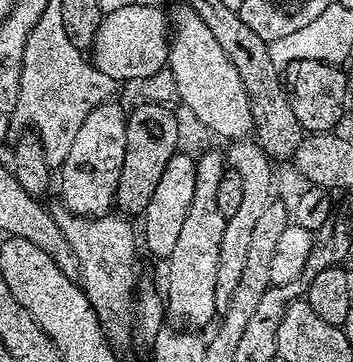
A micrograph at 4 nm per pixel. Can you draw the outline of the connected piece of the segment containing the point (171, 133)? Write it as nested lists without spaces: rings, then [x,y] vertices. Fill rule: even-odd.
[[[141,103],[137,108],[130,110],[126,118],[127,145],[123,158],[122,173],[119,175],[115,207],[118,212],[126,216],[144,216],[148,203],[151,201],[152,194],[162,178],[163,169],[171,161],[174,154],[179,151],[181,143],[181,123],[177,120],[177,115],[169,107],[164,107],[161,103]]]

